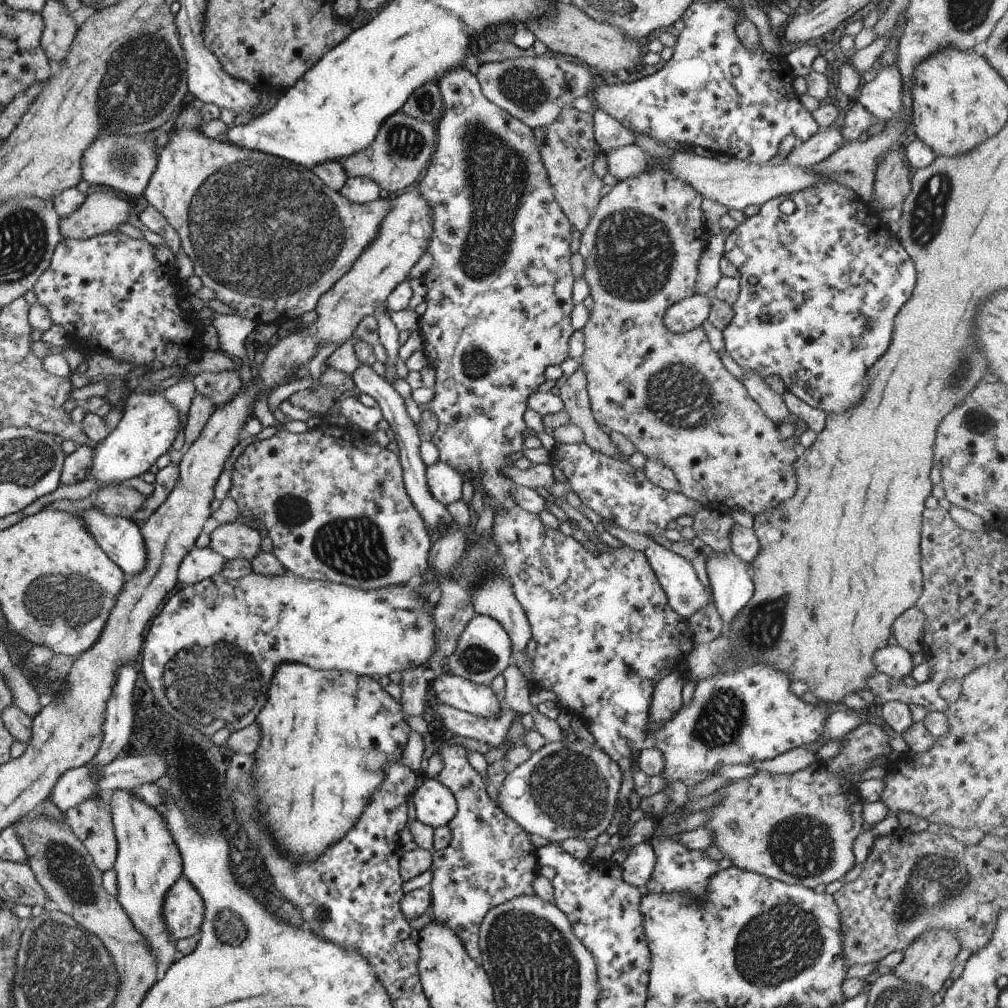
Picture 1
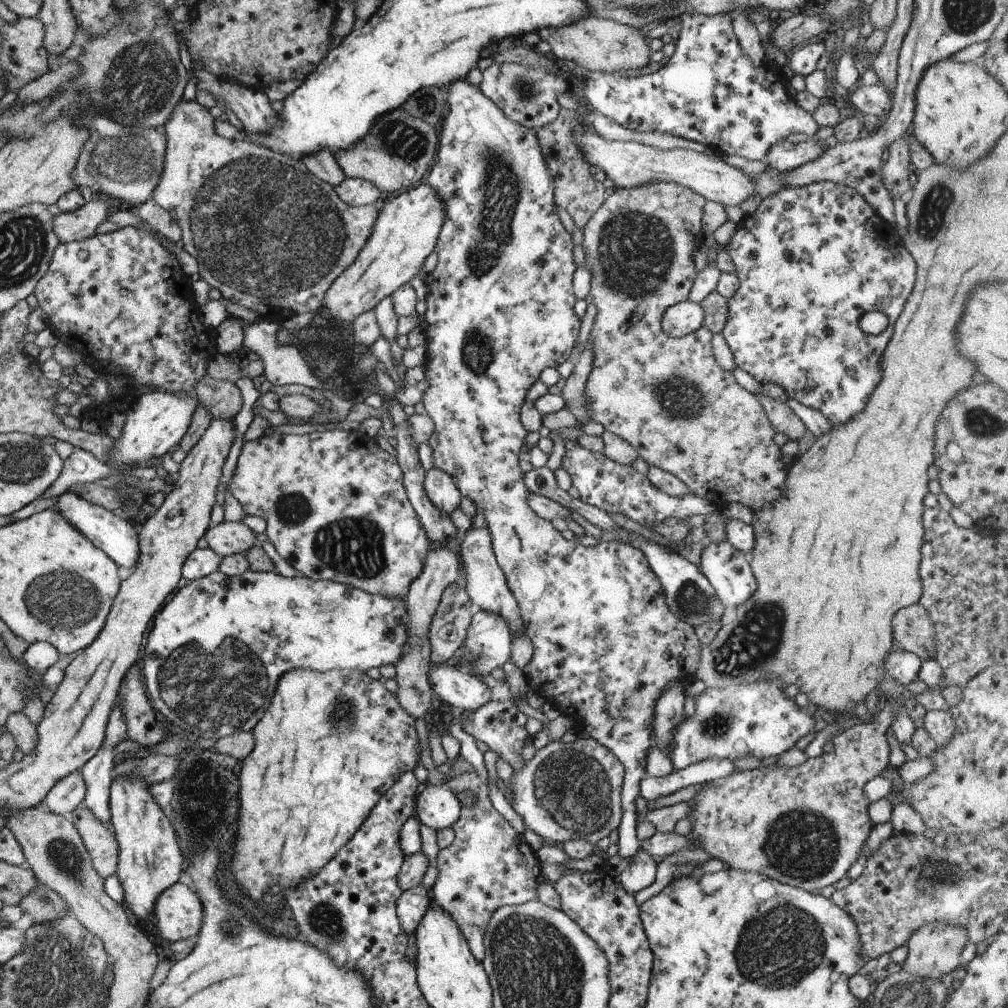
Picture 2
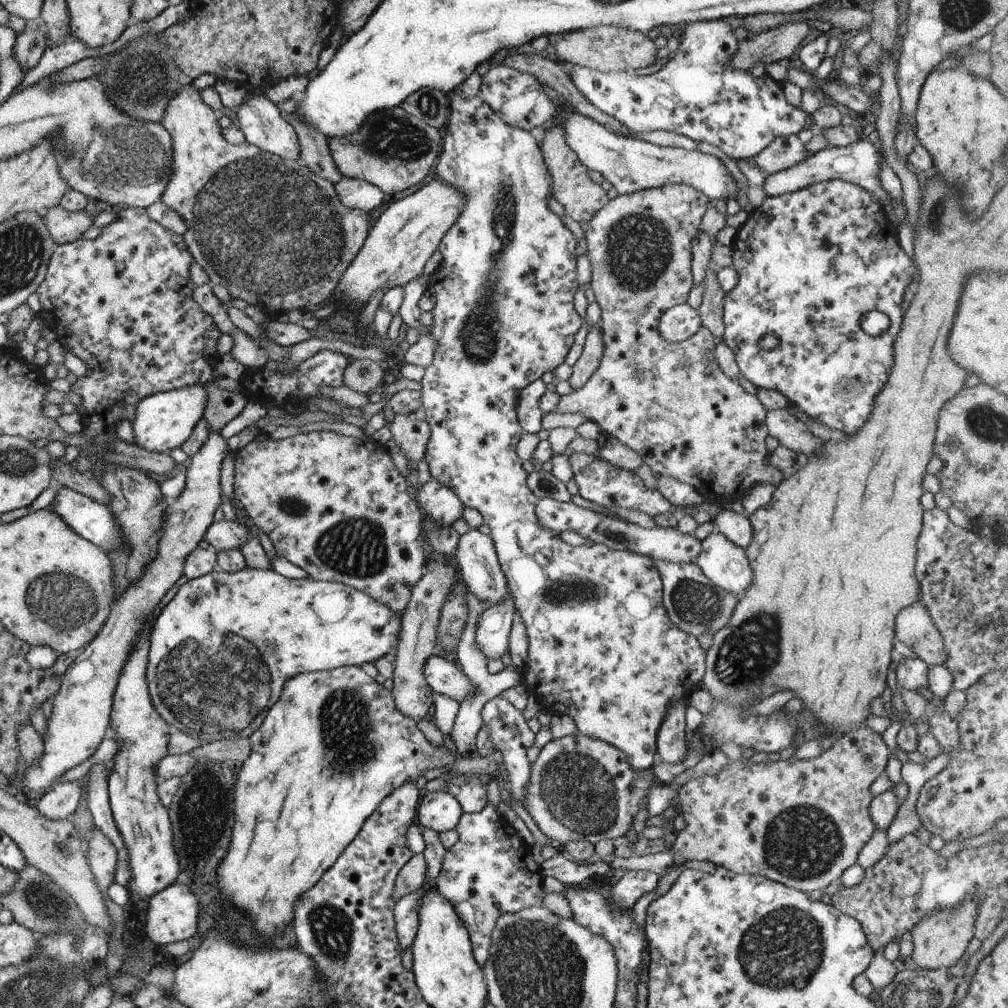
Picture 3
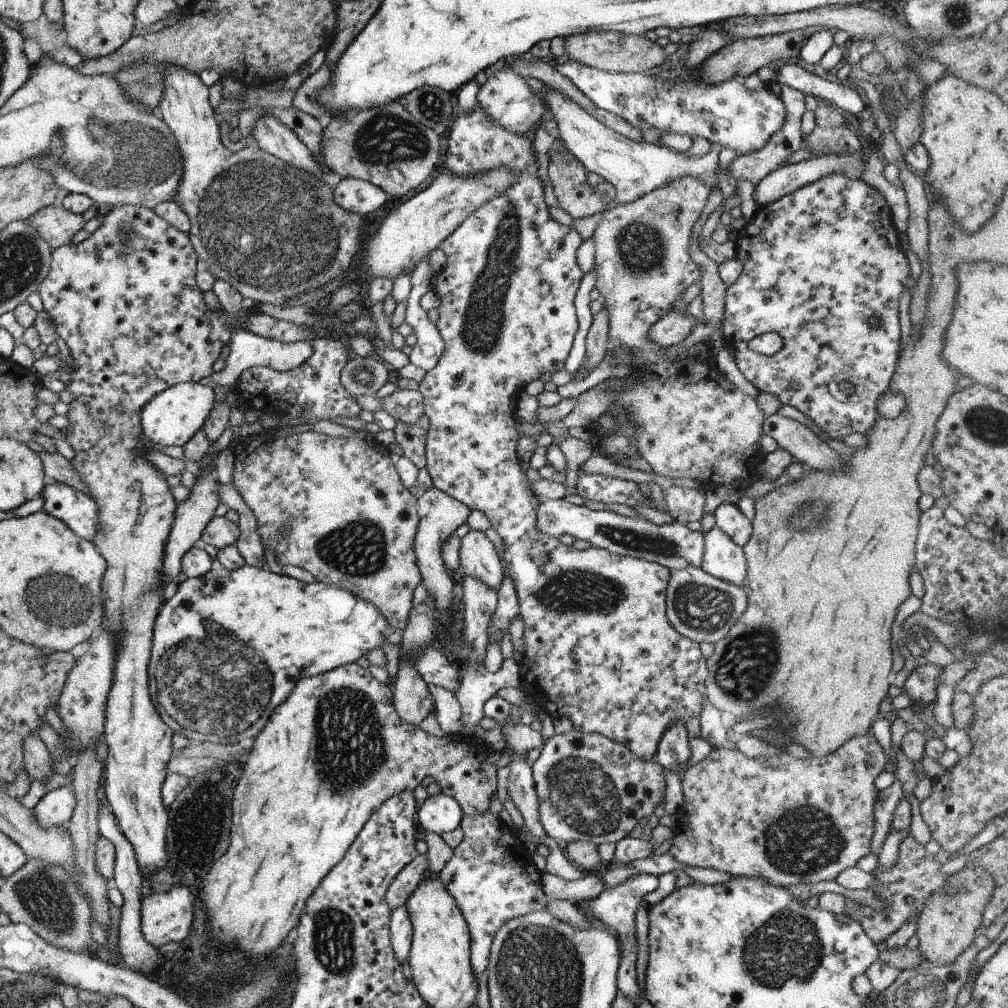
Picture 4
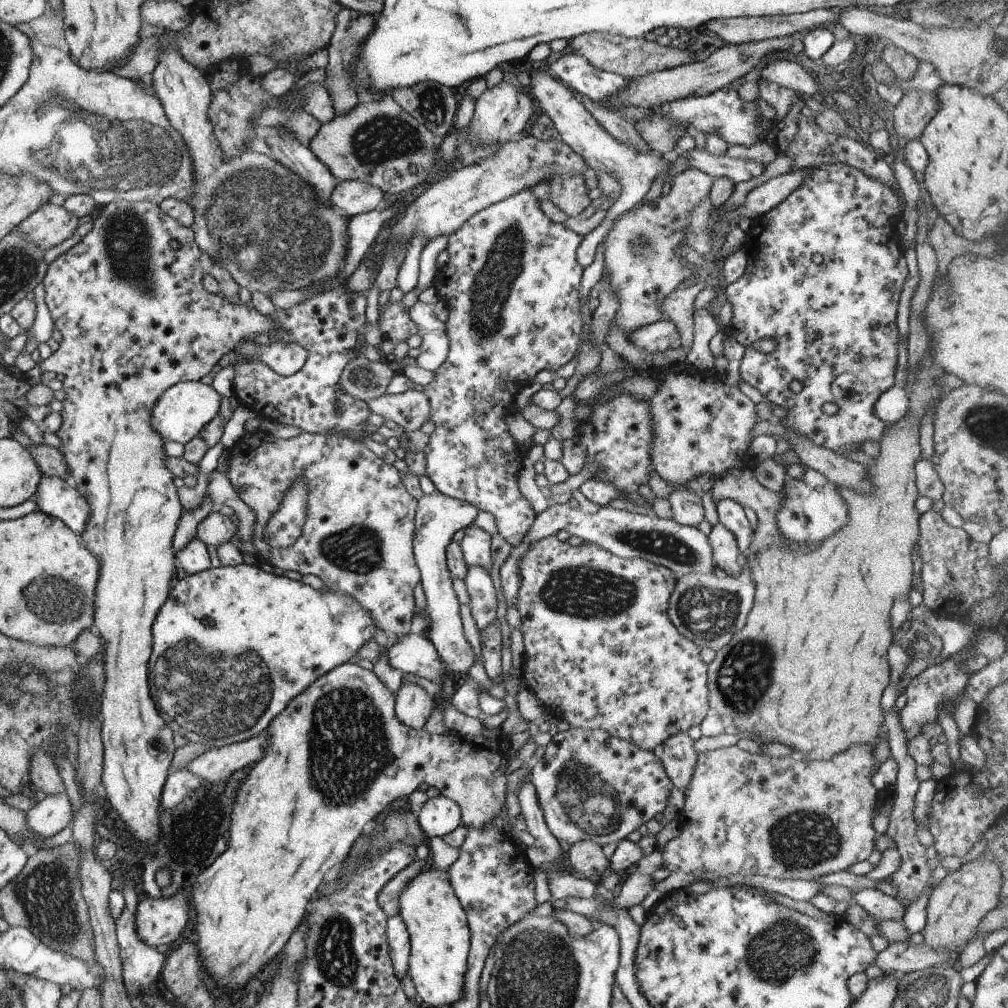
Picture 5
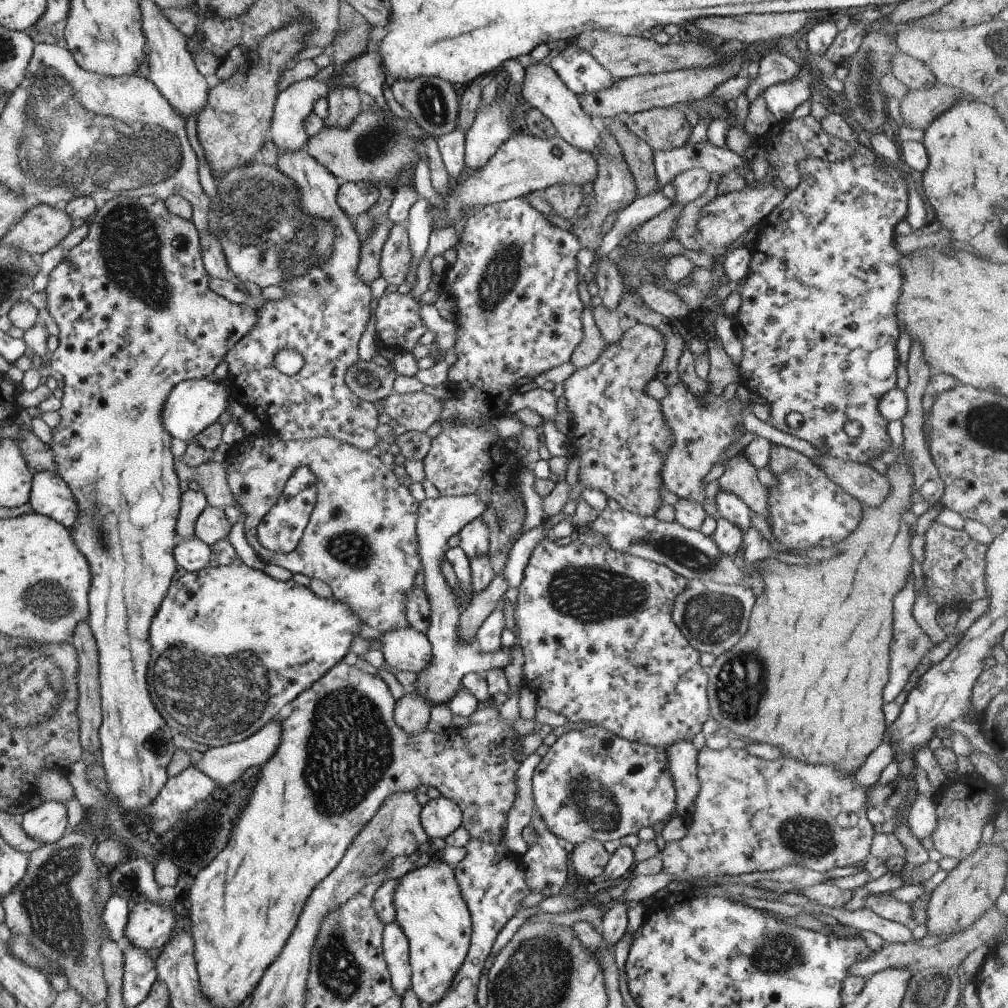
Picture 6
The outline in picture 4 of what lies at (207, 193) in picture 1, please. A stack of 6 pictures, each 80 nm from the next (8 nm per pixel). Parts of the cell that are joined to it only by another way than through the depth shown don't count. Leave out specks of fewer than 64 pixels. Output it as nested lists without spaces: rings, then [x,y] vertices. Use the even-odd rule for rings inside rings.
[[[164,63],[162,66],[164,77],[162,78],[162,95],[159,99],[157,112],[161,120],[169,127],[169,130],[176,138],[176,145],[180,150],[182,156],[182,175],[180,184],[176,188],[176,196],[170,199],[175,201],[189,218],[191,223],[187,234],[195,249],[196,255],[199,259],[204,260],[209,265],[209,275],[213,278],[227,281],[242,297],[249,297],[254,304],[259,302],[266,302],[274,304],[275,306],[282,306],[283,302],[295,294],[305,291],[312,291],[313,289],[322,289],[325,283],[334,279],[337,275],[343,276],[351,262],[356,257],[357,250],[361,246],[361,232],[363,230],[363,216],[355,213],[345,212],[332,199],[332,192],[329,190],[327,184],[321,179],[316,179],[314,176],[307,174],[304,170],[295,168],[285,161],[279,160],[270,154],[267,154],[259,147],[249,145],[242,150],[231,152],[219,141],[219,126],[218,122],[213,117],[213,109],[207,102],[207,89],[201,83],[198,74],[182,69],[180,66]]]

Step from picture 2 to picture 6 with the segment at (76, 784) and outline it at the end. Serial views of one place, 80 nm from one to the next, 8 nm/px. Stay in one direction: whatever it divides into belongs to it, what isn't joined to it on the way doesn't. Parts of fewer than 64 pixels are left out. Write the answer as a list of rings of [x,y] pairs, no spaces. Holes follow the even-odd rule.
[[[42,800],[41,804],[21,815],[21,828],[38,843],[54,843],[61,838],[67,824],[65,807],[55,801]]]

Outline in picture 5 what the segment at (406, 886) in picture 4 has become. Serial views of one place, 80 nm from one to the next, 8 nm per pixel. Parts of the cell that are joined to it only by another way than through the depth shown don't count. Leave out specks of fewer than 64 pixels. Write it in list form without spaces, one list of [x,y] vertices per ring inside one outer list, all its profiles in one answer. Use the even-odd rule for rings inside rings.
[[[423,860],[410,863],[397,874],[394,874],[377,893],[377,904],[386,914],[387,918],[398,914],[398,896],[404,886],[421,870],[423,870]]]

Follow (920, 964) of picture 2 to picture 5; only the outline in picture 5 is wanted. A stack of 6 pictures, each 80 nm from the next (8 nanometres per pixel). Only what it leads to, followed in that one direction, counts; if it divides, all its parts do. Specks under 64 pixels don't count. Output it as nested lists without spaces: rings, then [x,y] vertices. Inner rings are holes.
[[[979,854],[938,880],[930,890],[926,904],[926,923],[921,932],[923,944],[934,949],[945,947],[956,953],[963,950],[981,918],[998,905],[1002,881],[1000,874],[995,859]]]

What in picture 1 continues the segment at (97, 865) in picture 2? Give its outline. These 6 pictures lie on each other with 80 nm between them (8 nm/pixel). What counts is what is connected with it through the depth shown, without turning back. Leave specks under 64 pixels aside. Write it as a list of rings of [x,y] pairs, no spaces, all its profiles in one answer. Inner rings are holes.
[[[95,795],[65,810],[64,822],[83,844],[94,866],[101,873],[112,870],[116,860],[116,839],[109,801]]]

